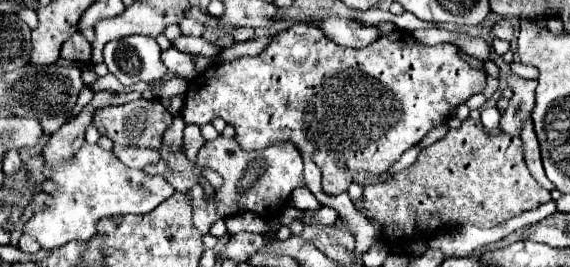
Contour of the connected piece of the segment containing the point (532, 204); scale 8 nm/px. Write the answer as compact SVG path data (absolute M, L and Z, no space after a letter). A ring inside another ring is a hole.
M467 118L461 128L449 130L443 140L421 150L407 170L391 176L383 184L365 186L363 200L355 208L377 226L403 232L399 250L413 240L427 240L431 236L427 230L445 226L449 218L457 220L457 224L473 224L479 228L499 226L551 200L551 194L529 174L521 144L519 136L505 132L491 134L479 120Z

